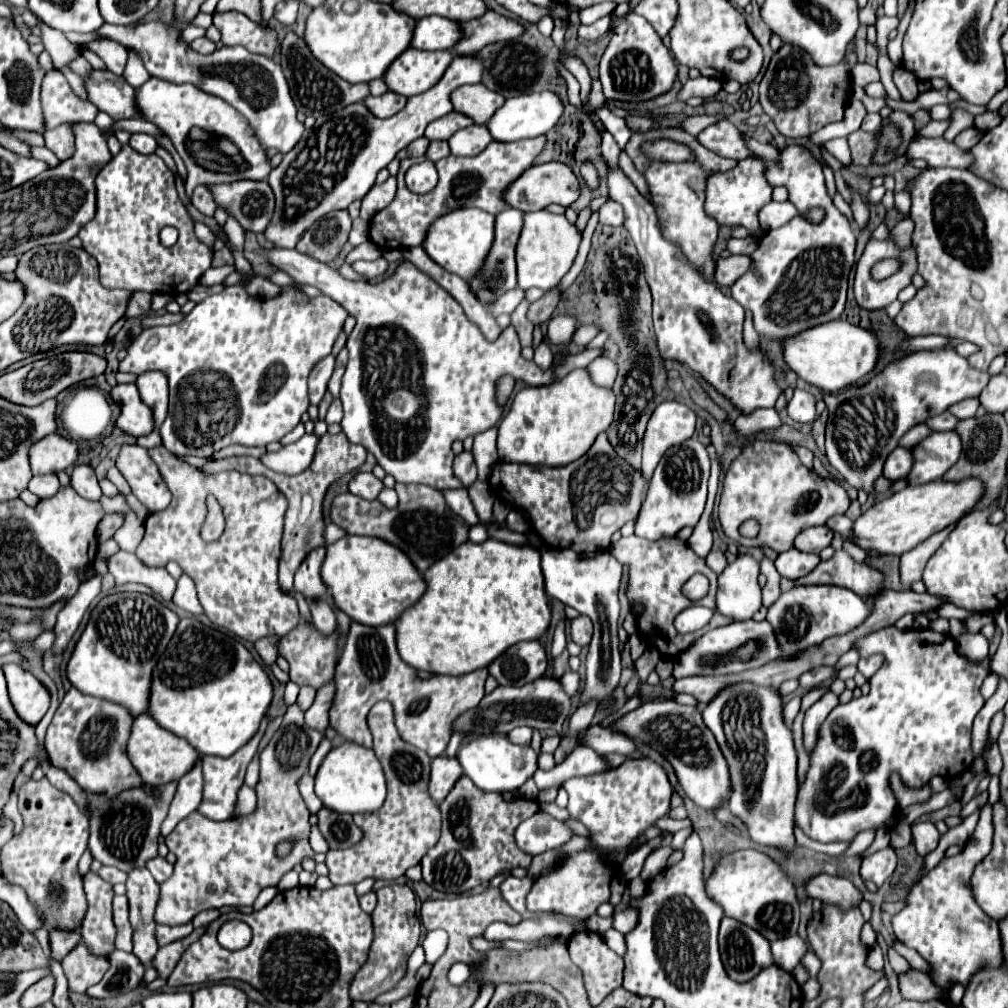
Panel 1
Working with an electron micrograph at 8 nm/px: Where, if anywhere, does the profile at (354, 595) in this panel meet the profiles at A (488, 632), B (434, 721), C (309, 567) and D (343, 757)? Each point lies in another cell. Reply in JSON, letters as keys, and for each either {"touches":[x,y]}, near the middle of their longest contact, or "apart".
{"A":{"touches":[416,602]},"B":{"touches":[371,625]},"C":{"touches":[320,571]},"D":"apart"}

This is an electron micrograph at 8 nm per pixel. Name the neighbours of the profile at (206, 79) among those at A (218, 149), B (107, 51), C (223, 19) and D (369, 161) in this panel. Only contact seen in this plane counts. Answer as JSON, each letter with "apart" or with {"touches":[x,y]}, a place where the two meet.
{"A":{"touches":[218,97]},"B":{"touches":[114,41]},"C":{"touches":[250,51]},"D":{"touches":[290,148]}}

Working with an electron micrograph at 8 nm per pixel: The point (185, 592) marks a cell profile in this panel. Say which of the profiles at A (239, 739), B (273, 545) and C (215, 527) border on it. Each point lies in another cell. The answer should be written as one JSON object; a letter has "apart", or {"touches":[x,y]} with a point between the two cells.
{"A":{"touches":[194,615]},"B":{"touches":[196,592]},"C":"apart"}

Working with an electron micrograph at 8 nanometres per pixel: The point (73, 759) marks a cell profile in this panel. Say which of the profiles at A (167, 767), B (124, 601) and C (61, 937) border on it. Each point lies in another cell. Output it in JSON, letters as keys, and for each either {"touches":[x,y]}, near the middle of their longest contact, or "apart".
{"A":{"touches":[130,760]},"B":{"touches":[104,699]},"C":"apart"}

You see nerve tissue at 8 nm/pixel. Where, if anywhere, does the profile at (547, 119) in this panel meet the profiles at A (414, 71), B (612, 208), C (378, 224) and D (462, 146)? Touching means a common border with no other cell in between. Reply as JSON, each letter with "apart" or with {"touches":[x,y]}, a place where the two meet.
{"A":"apart","B":"apart","C":{"touches":[519,139]},"D":{"touches":[488,132]}}

